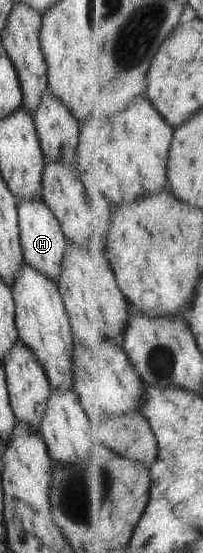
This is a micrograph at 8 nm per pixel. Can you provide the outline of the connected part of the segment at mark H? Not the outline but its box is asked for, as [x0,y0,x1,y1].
[17,197,68,283]

